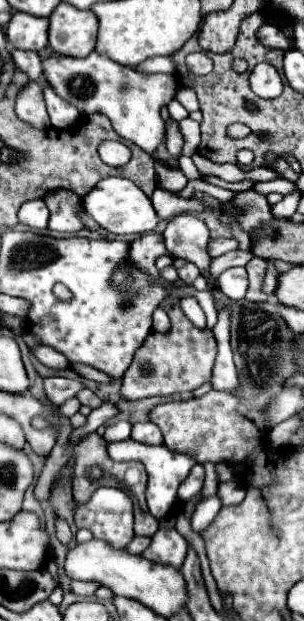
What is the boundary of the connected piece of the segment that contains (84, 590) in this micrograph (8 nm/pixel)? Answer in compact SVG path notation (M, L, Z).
M73 580L70 587L72 587L72 591L74 591L76 595L88 597L88 595L94 595L94 591L98 589L98 583L86 583L86 581Z

